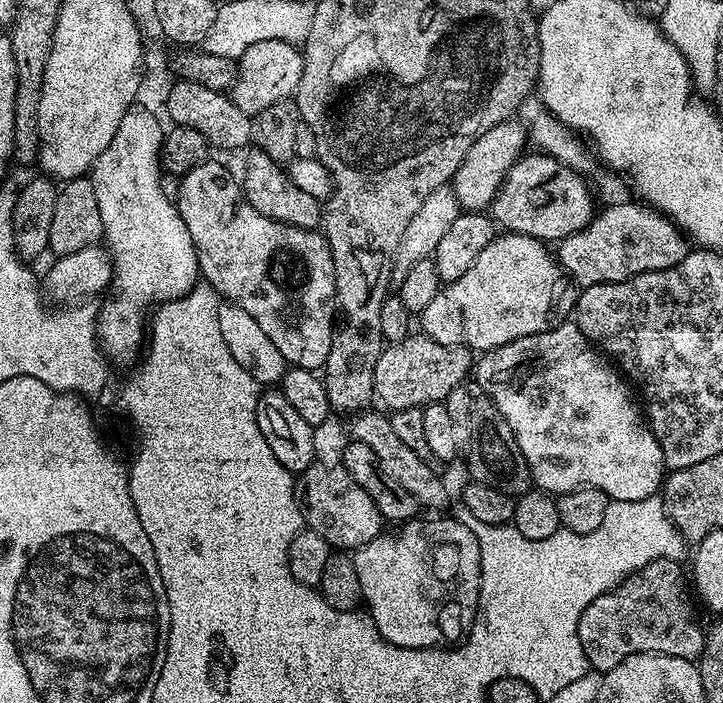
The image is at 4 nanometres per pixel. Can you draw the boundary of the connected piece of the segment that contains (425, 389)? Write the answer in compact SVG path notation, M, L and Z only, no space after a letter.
M410 334L404 340L400 340L396 344L388 344L384 351L381 352L378 362L374 366L374 374L372 375L372 391L374 393L375 399L377 401L381 400L385 404L383 407L388 410L395 410L398 408L423 408L426 404L438 404L444 402L449 394L456 388L461 387L465 383L463 381L467 378L469 379L470 373L474 368L474 356L471 351L467 348L459 348L458 346L442 346L440 342L434 342L429 339L428 336L423 334Z

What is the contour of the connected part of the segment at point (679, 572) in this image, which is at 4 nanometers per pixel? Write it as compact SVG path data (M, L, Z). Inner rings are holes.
M655 560L640 571L632 572L616 588L611 588L606 594L594 598L582 610L582 618L578 618L578 642L582 642L584 656L588 660L589 669L601 674L614 670L618 662L630 658L634 654L666 654L674 658L686 658L696 662L703 654L705 629L700 628L700 620L696 617L696 608L692 605L693 593L690 591L686 572L675 560Z

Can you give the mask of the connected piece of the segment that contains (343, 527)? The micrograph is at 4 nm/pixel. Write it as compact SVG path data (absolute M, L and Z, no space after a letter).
M312 463L302 473L302 487L298 492L307 531L322 534L328 545L336 550L355 550L366 546L382 531L382 517L378 506L374 506L374 502L362 490L362 486L358 486L354 478L350 478L343 463L320 463Z

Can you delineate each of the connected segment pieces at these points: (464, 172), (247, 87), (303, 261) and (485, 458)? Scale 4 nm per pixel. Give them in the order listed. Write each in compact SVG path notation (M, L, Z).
M505 122L486 130L486 134L479 136L462 158L458 170L453 174L450 181L451 190L455 194L461 209L487 209L496 196L496 192L502 186L506 174L516 165L516 161L525 151L526 133L523 123L512 123L516 122Z
M281 40L254 42L238 57L236 81L230 89L234 106L247 116L257 117L266 106L274 106L274 102L289 99L295 93L304 69L303 51L295 44L287 44Z
M209 162L194 166L186 175L179 177L180 189L174 192L174 203L186 230L190 230L190 242L194 242L196 257L200 263L200 276L227 303L236 304L282 350L289 365L311 370L323 369L330 354L334 335L334 305L336 287L334 286L334 258L330 254L328 241L319 231L295 228L277 220L258 214L254 206L244 196L239 179L236 180L220 164Z
M476 394L470 402L470 442L466 449L468 455L468 472L475 483L482 486L490 486L502 494L519 498L533 491L530 466L518 450L518 442L514 438L514 432L510 426L506 426L506 418L498 414L498 406L489 396Z

